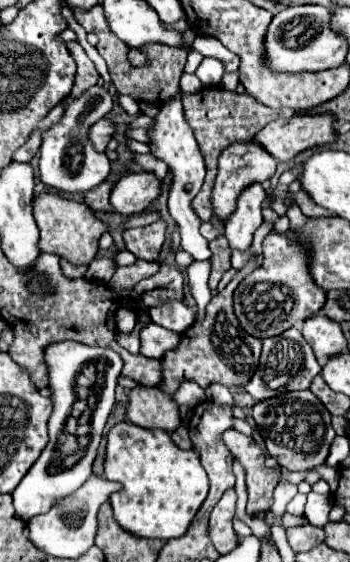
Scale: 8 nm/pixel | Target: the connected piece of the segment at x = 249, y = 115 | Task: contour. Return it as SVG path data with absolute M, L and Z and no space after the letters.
M204 88L202 92L182 96L182 106L184 106L186 122L194 130L196 142L198 142L200 152L204 156L206 176L200 192L192 200L192 208L196 212L196 216L206 222L212 216L212 200L210 200L210 196L212 196L212 188L214 188L216 162L218 162L220 152L230 142L248 142L248 140L252 140L256 136L256 132L260 132L260 128L264 128L268 122L272 122L276 118L290 118L296 112L290 110L290 108L272 110L272 108L256 102L250 94L238 94L238 92L230 92L230 90L224 90L224 88Z

